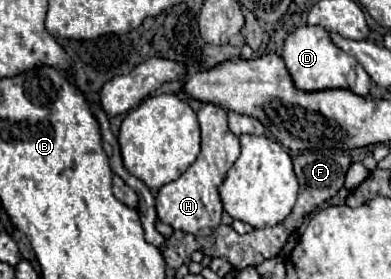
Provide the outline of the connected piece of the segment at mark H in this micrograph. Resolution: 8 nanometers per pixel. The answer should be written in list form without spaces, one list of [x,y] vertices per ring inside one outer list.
[[[215,104],[203,106],[199,112],[201,124],[201,154],[177,180],[165,184],[157,194],[157,216],[163,224],[169,224],[173,230],[183,234],[193,234],[197,238],[211,236],[221,224],[223,202],[219,196],[219,186],[223,184],[227,172],[239,158],[239,138],[227,128],[227,110]]]

